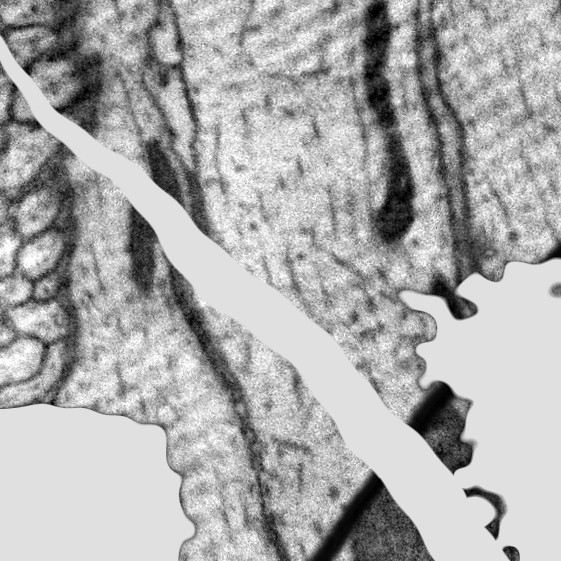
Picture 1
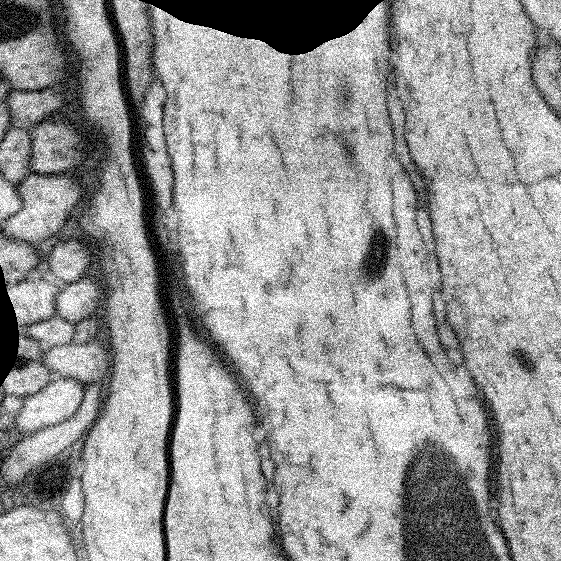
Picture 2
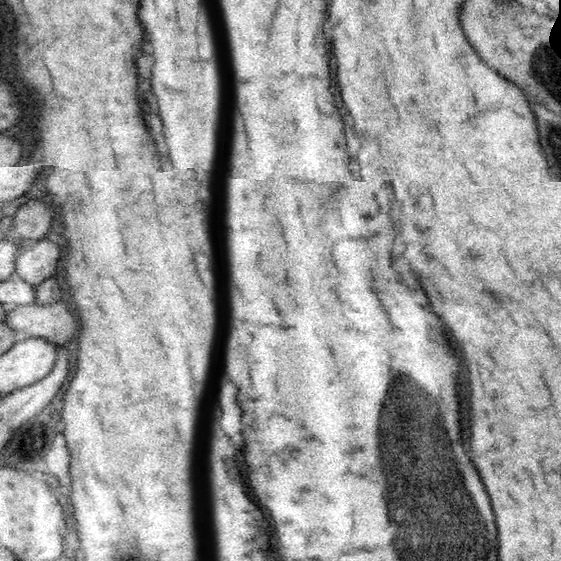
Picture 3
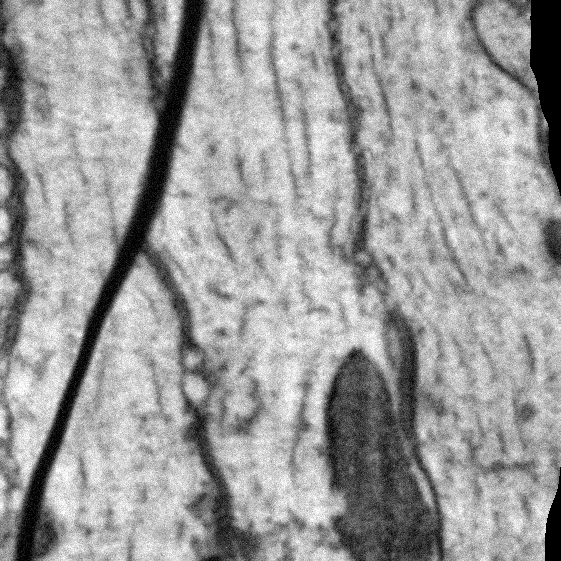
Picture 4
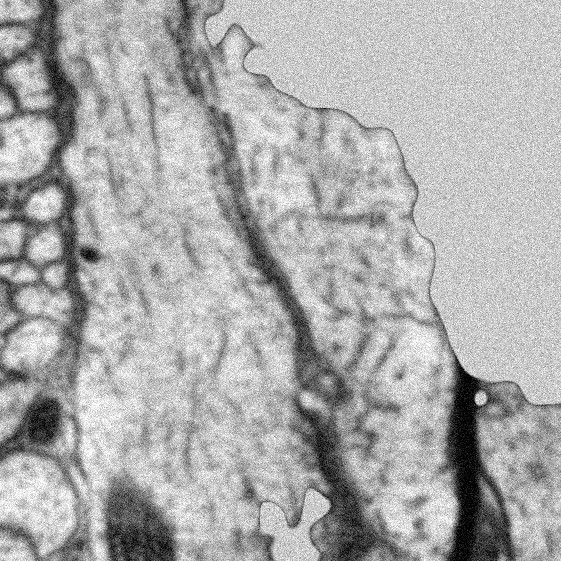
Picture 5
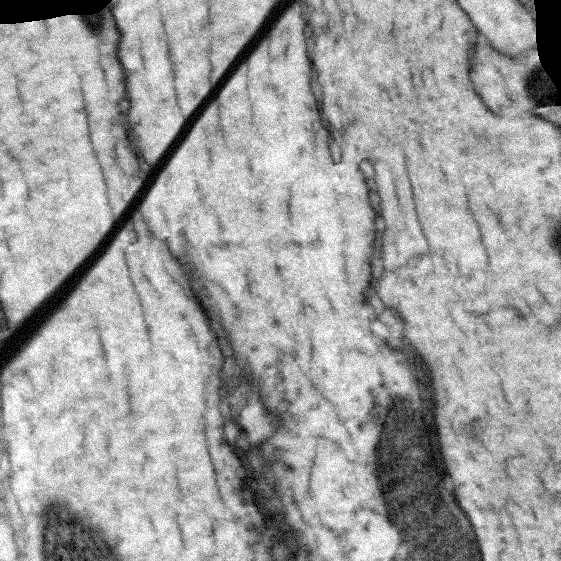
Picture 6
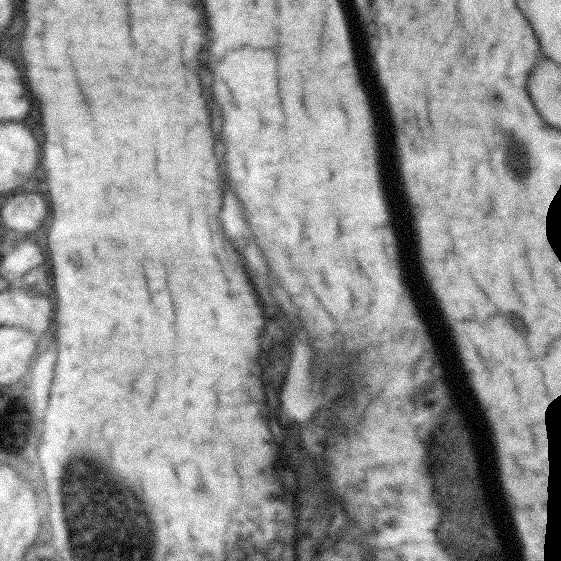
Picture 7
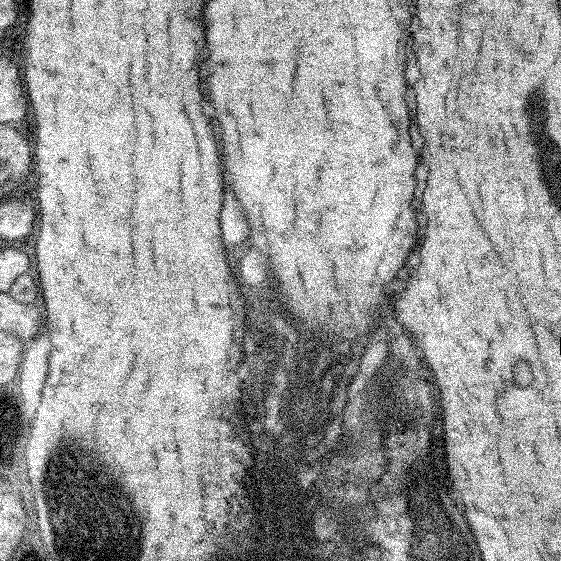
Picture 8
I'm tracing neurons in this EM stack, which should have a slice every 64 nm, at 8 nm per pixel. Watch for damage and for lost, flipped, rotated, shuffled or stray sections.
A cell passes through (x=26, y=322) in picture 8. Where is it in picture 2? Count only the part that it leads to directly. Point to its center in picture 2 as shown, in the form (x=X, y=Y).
(x=88, y=362)

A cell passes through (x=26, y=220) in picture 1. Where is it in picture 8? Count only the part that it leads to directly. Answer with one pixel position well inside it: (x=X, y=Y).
(x=15, y=219)

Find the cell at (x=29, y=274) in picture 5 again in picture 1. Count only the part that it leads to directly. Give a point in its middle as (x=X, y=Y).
(x=14, y=290)

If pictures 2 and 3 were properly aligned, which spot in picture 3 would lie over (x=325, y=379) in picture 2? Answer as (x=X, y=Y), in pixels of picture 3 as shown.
(x=287, y=323)

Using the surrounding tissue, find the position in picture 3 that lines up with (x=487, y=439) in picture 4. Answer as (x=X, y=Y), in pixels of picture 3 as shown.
(x=540, y=447)

